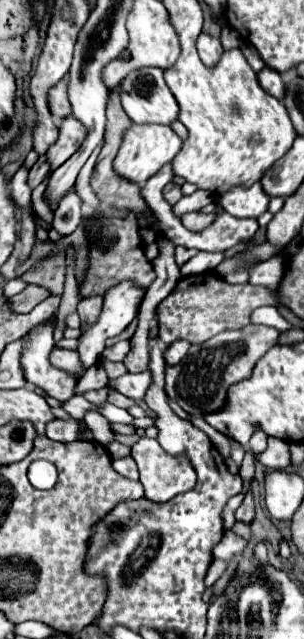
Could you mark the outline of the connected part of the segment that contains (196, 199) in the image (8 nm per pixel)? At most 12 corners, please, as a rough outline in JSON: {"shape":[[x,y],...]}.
{"shape":[[195,191],[183,197],[173,213],[183,217],[183,213],[199,211],[201,207],[213,203],[209,191]]}

